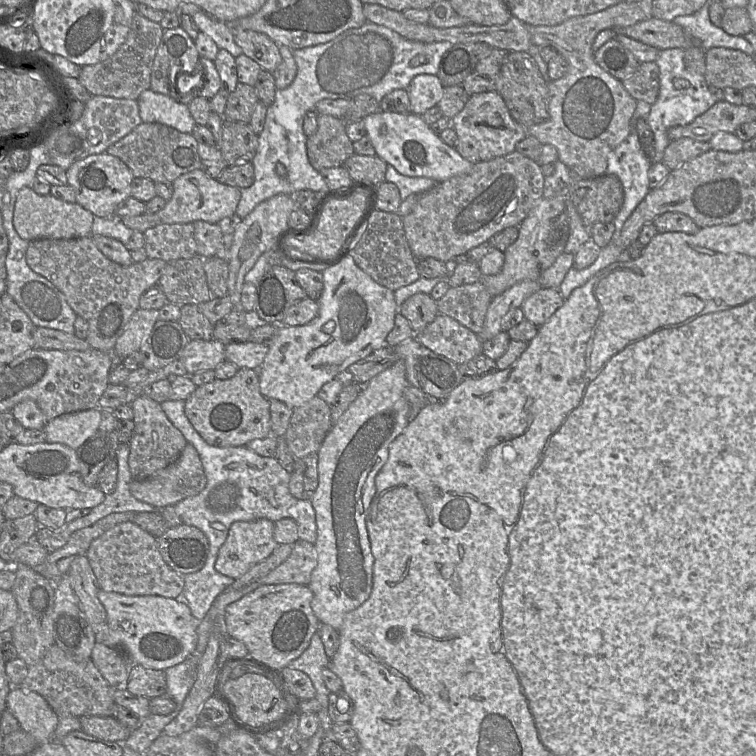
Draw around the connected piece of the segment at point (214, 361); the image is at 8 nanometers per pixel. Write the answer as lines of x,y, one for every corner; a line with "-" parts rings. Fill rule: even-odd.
215,339
189,340
178,360
184,364
187,375
215,370
225,361
225,344

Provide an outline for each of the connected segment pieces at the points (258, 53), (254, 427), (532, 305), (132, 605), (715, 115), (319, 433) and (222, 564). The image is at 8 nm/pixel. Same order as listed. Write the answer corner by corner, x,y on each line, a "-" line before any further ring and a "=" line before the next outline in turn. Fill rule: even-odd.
234,30
233,35
243,53
262,69
274,72
282,63
279,46
266,34
253,30
=
239,368
236,374
229,379
214,379
209,383
197,386
185,400
184,411
194,429
212,446
245,446
251,440
262,439
272,435
270,403
269,399
260,393
257,369
=
542,288
529,296
521,306
527,321
540,327
564,304
558,289
=
100,590
99,600
107,613
107,621
114,642
131,665
165,671
189,658
197,645
198,621
182,598
166,598
159,595
128,596
116,592
=
725,100
717,101
691,123
671,127
667,135
670,141
686,137
708,142
717,132
735,133
740,125
753,120
753,107
734,105
=
316,395
301,406
292,408
283,438
296,458
318,452
332,428
330,415
331,405
=
267,519
233,522
218,551
216,571
236,580
267,559
278,547
273,529
274,522

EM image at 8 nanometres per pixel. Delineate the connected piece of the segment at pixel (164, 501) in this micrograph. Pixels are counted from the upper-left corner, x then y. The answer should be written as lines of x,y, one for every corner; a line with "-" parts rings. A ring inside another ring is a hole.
187,443
174,463
145,480
132,480
129,488
136,499
163,508
199,494
205,486
206,477
199,454
192,444
-
193,477
199,478
199,484
190,488

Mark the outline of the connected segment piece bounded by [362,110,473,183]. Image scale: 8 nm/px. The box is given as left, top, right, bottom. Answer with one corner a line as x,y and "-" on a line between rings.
379,110
362,120
376,155
404,176
426,177
441,183
456,175
469,173
473,168
472,163
465,160
455,147
444,143
419,115

